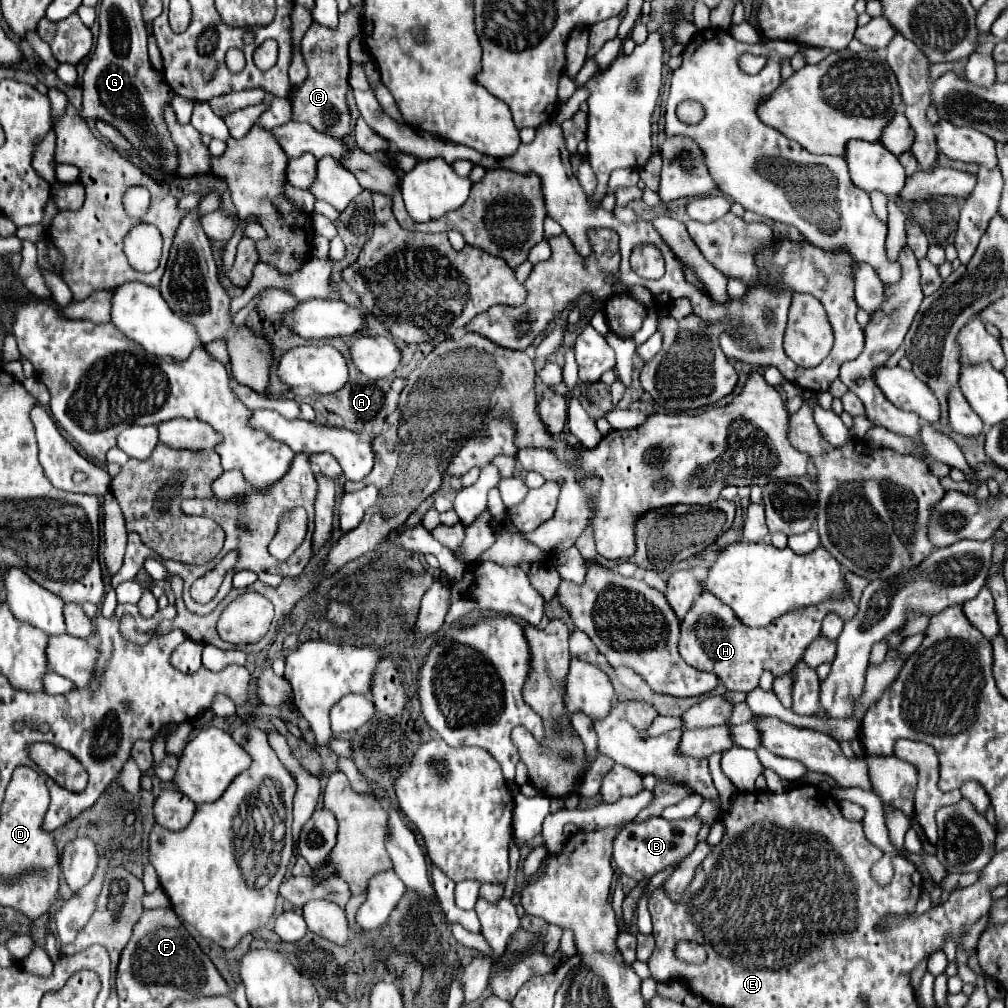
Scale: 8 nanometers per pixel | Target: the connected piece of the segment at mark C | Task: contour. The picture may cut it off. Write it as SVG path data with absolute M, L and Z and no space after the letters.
M354 7L345 13L339 13L338 26L328 28L320 24L312 24L302 40L302 58L308 68L306 80L302 84L292 86L290 90L290 106L292 106L292 120L306 122L314 130L330 134L334 138L344 138L350 130L350 114L346 108L346 88L348 88L348 72L350 72L350 58L348 58L348 42L361 28L363 7Z

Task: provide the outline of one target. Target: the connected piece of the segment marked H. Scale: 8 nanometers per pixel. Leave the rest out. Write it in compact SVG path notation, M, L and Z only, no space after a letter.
M846 588L842 598L828 598L820 602L820 606L790 610L764 628L748 628L740 624L726 604L722 604L712 594L702 592L680 624L678 650L692 668L714 672L724 682L726 690L752 692L758 686L760 674L764 670L772 670L774 676L780 676L796 666L808 644L820 634L822 620L828 612L838 612L844 620L850 620L856 614L856 604L850 600Z

